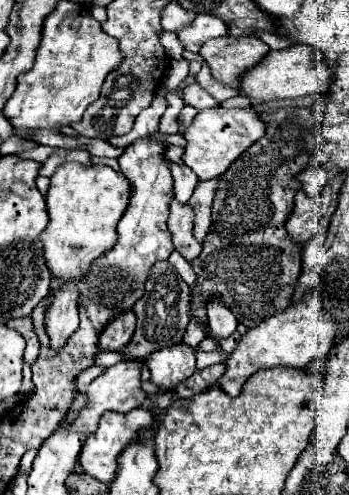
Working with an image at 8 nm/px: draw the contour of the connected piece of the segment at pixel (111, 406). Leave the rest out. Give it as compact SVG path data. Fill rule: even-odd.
M127 361L127 363L117 363L113 367L109 367L103 375L99 375L95 381L89 383L85 395L87 395L87 403L85 407L79 409L79 415L73 419L69 431L79 431L79 433L93 433L97 423L99 423L99 417L105 413L105 411L115 411L115 413L129 413L131 409L139 407L143 401L145 401L145 393L141 391L141 379L139 379L139 373L141 373L141 367L143 363L139 361Z

